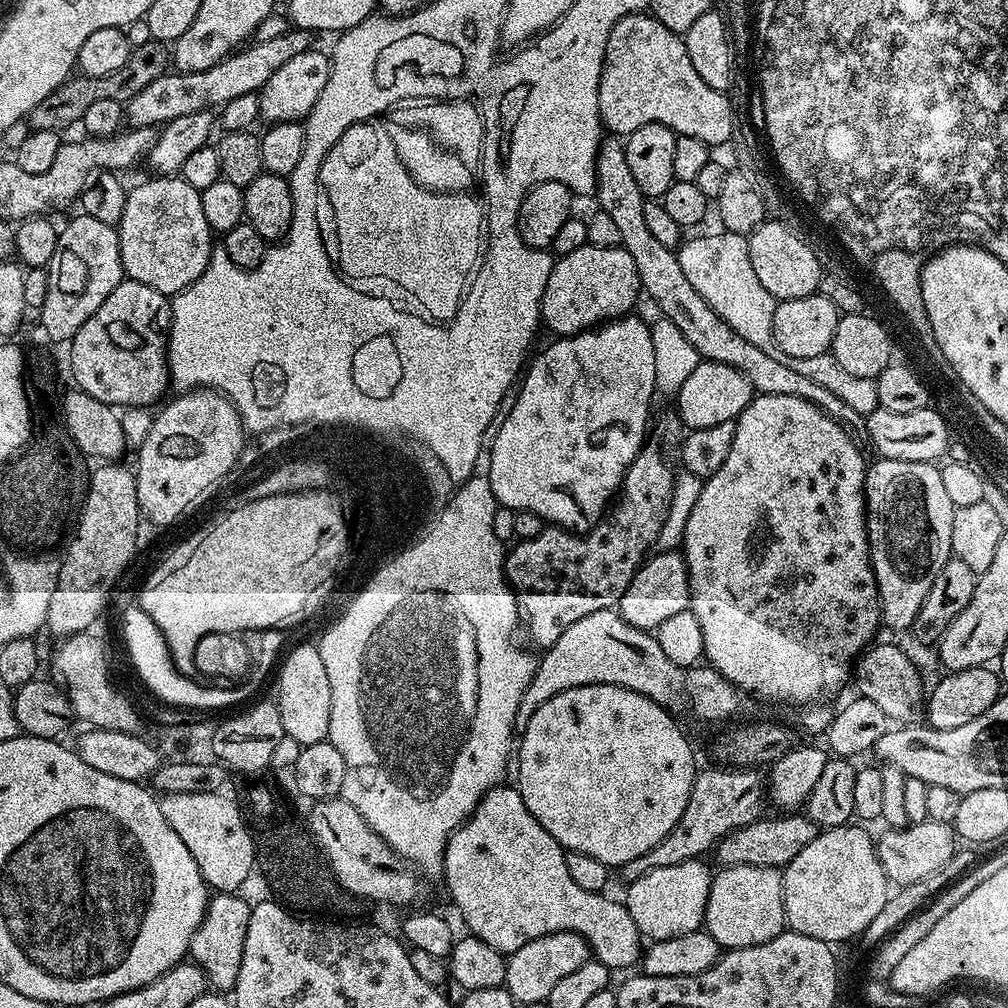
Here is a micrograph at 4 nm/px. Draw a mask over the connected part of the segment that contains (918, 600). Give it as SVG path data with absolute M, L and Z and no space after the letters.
M885 460L869 463L864 473L864 502L868 509L868 549L872 559L874 578L880 599L880 619L892 628L911 629L930 585L938 578L938 570L946 566L953 555L952 527L954 509L950 497L942 487L942 474L935 463L906 462L905 460Z

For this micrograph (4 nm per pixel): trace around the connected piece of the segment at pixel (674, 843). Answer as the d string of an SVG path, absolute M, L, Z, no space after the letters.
M752 766L716 767L720 768L701 769L697 773L690 790L690 802L686 802L686 810L682 810L678 826L674 826L674 830L670 830L670 834L666 834L666 838L662 838L662 842L654 846L654 850L646 850L642 858L634 858L634 862L626 862L622 866L625 881L642 878L642 874L658 870L662 866L678 866L678 862L703 857L703 852L711 853L724 837L757 819L760 802L764 800L764 780L756 773L759 771Z

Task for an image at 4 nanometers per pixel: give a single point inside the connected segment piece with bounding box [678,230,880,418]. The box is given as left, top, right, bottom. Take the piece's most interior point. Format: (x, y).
(718, 266)

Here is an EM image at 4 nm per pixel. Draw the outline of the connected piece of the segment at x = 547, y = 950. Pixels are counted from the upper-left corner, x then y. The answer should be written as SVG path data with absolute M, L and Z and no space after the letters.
M555 932L534 938L518 950L514 950L506 960L506 978L503 987L516 999L517 1005L543 1005L550 990L562 982L569 974L582 966L590 958L588 943L573 932Z

